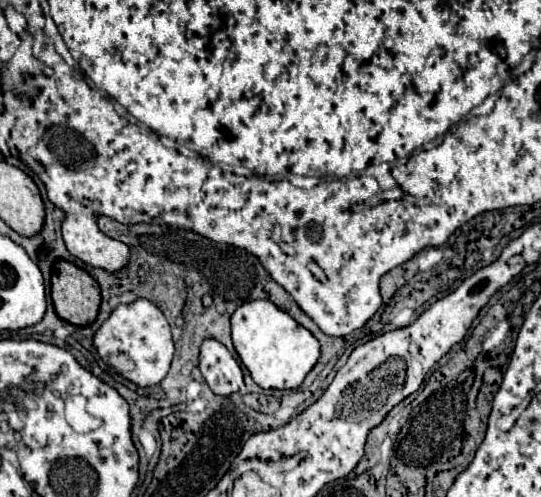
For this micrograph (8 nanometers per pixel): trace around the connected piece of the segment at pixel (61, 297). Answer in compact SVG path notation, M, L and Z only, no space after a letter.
M58 260L52 268L52 302L62 320L88 326L100 310L100 286L86 270Z

